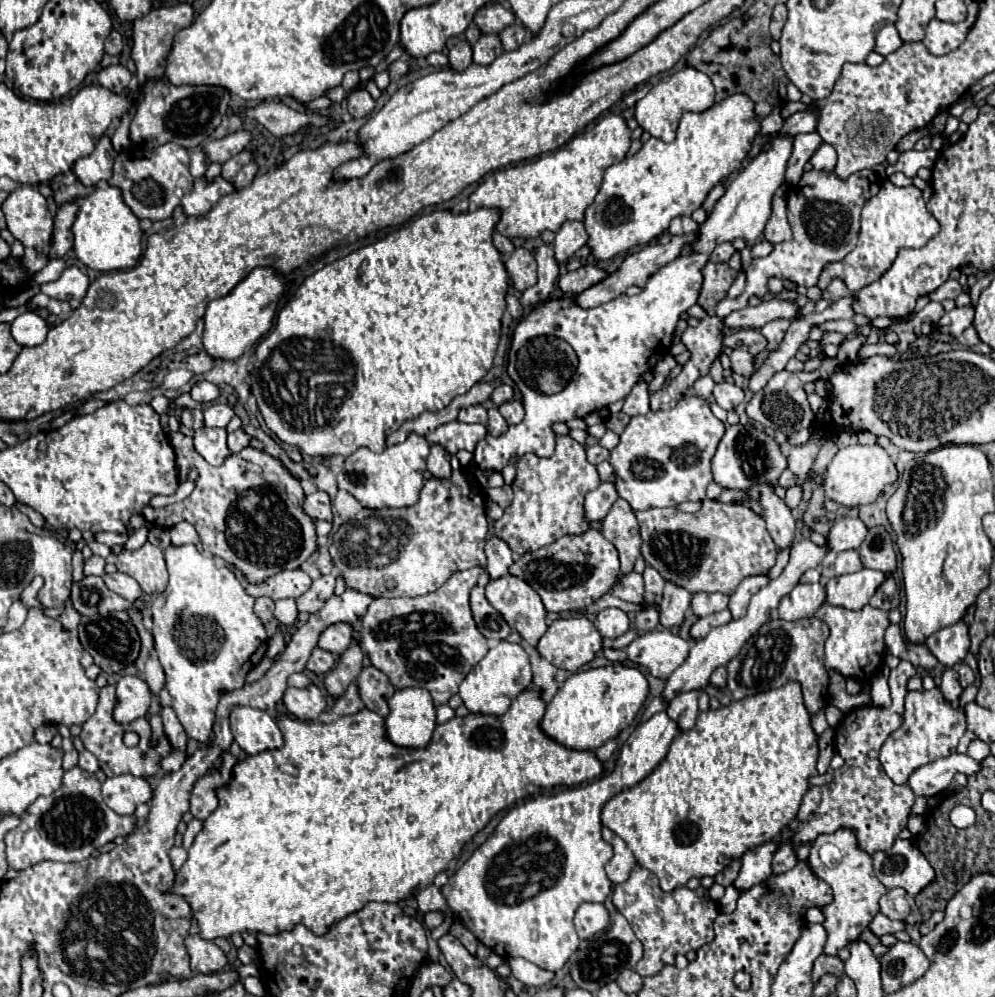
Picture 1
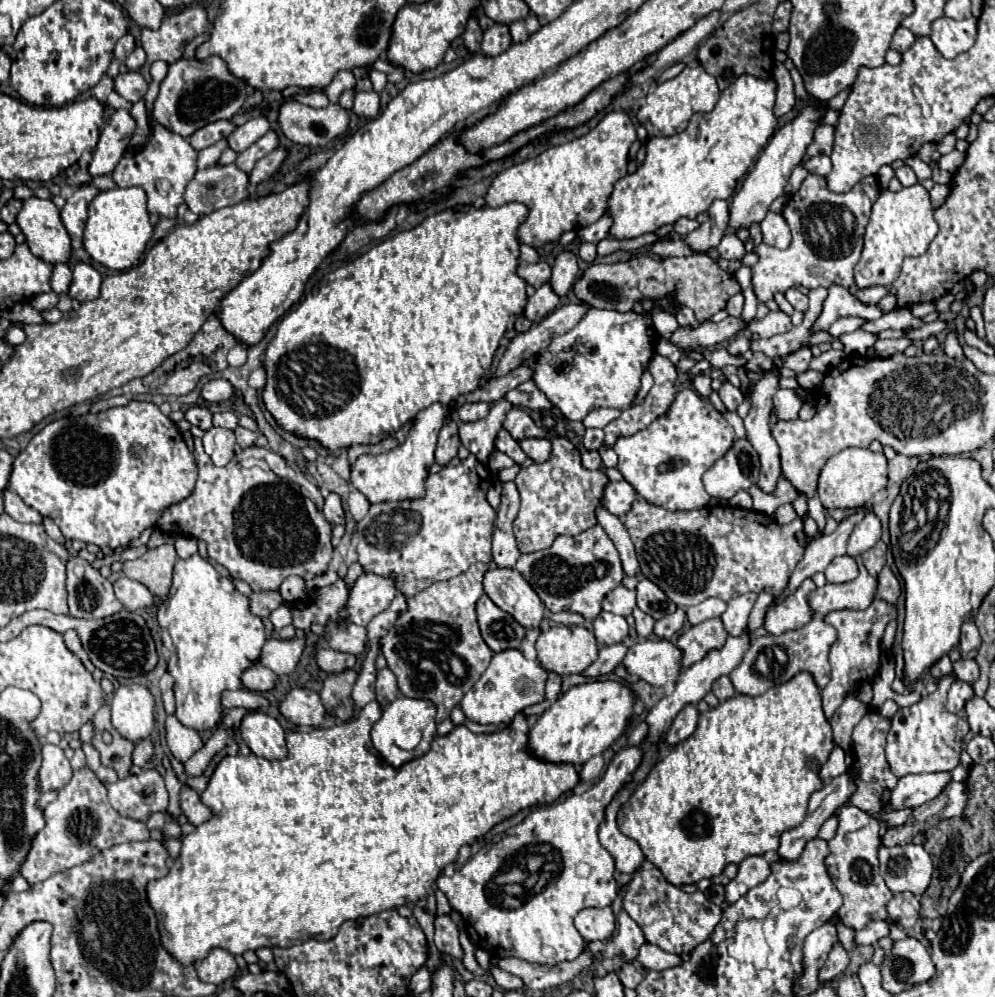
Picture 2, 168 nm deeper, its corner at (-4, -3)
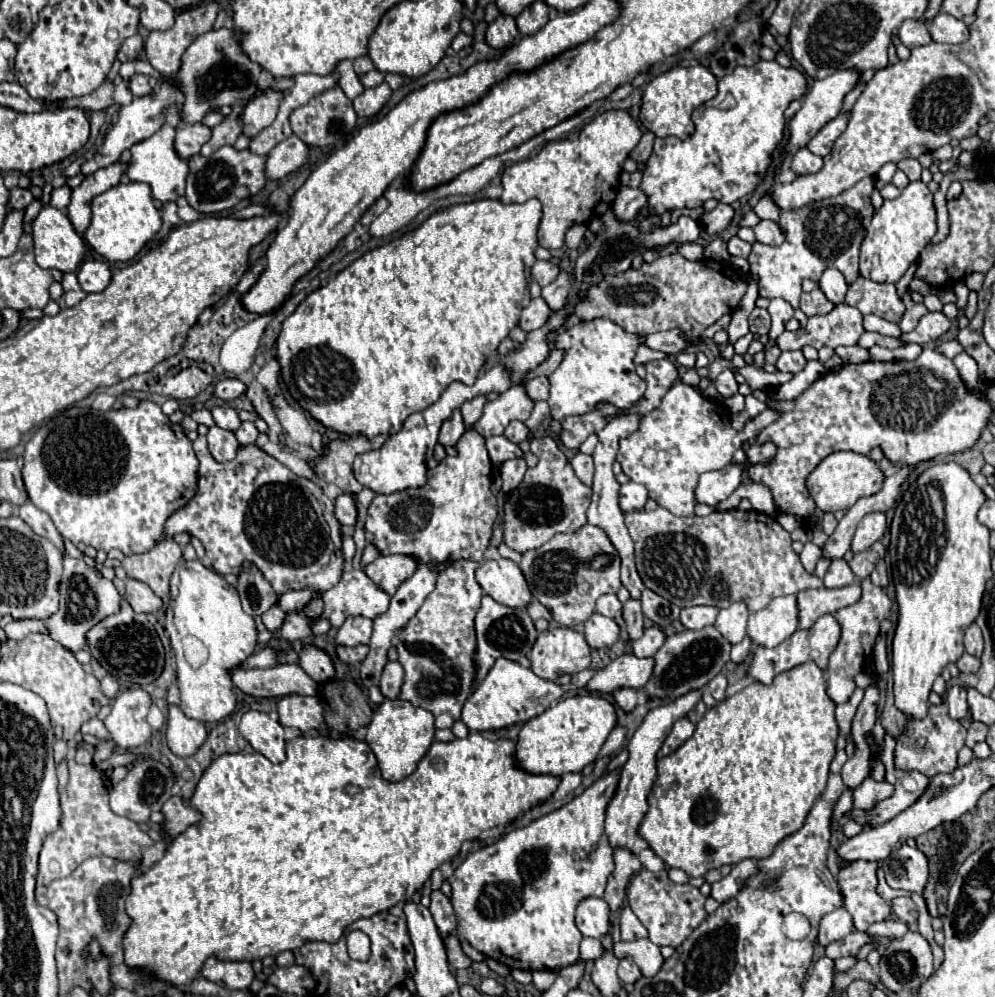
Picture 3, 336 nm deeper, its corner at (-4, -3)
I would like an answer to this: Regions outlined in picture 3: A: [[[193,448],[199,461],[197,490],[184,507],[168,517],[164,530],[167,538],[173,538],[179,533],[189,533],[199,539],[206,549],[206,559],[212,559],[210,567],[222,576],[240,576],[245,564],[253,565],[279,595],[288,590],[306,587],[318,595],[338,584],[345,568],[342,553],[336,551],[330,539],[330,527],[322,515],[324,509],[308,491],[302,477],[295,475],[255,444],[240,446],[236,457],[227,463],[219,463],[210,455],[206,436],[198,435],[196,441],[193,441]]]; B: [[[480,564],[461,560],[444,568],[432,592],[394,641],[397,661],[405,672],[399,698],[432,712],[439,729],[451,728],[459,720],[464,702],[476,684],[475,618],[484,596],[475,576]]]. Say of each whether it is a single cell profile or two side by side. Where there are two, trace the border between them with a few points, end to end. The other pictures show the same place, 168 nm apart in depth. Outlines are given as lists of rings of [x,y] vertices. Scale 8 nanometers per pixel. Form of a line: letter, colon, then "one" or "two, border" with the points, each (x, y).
A: one
B: one

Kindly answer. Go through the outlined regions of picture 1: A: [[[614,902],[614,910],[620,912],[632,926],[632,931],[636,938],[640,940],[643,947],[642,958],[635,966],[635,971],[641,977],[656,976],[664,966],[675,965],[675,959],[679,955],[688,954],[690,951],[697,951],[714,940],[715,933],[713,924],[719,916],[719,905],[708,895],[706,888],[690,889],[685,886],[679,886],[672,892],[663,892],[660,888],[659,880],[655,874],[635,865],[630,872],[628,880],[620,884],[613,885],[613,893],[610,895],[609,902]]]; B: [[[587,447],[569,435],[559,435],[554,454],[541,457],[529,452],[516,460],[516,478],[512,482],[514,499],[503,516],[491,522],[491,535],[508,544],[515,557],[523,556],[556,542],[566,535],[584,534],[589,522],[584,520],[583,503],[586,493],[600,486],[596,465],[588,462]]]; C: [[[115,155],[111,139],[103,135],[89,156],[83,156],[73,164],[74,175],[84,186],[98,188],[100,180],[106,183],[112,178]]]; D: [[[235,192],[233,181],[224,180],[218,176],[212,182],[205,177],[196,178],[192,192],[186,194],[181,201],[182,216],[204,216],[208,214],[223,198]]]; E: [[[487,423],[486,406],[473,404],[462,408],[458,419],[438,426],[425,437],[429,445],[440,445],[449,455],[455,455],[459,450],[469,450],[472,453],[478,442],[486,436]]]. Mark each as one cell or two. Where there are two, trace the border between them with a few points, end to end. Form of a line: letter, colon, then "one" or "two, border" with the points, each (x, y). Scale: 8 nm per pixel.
A: one
B: one
C: one
D: one
E: two, border (457, 419), (466, 423), (486, 425)

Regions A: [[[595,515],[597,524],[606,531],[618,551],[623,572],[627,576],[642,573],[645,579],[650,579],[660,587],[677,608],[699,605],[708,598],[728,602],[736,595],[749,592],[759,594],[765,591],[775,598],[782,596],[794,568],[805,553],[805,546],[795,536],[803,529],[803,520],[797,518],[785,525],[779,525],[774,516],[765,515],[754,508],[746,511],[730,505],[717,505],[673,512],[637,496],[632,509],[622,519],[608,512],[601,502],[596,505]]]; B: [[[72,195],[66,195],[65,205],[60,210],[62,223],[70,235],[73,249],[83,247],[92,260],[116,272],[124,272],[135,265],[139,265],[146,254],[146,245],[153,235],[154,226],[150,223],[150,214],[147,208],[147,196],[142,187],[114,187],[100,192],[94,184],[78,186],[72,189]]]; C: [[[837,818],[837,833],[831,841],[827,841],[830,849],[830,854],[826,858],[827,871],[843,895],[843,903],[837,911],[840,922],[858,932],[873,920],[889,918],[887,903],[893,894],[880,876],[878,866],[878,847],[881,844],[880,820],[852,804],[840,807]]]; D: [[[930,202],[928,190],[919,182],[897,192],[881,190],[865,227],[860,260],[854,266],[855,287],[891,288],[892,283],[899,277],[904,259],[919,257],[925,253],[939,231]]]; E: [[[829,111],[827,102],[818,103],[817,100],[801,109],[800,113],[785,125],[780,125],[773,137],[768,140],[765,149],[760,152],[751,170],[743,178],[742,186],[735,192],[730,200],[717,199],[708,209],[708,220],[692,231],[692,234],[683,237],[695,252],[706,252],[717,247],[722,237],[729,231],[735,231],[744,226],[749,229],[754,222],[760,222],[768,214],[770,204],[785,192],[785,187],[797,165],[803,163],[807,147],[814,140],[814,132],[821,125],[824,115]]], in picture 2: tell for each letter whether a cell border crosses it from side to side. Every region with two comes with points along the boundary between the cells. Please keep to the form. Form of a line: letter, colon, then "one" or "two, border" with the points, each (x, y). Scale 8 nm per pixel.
A: two, border (622, 519), (634, 548), (639, 571)
B: two, border (101, 192), (87, 205), (85, 225), (82, 232), (83, 246)
C: one
D: one
E: two, border (730, 200), (728, 204), (728, 227), (730, 230)

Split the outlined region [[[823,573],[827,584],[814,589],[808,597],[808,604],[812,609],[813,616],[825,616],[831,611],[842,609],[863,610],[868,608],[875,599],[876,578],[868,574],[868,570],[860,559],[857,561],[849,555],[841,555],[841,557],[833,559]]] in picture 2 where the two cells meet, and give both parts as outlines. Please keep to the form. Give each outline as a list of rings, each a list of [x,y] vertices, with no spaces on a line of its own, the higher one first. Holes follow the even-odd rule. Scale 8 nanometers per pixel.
[[[841,555],[830,562],[823,573],[827,579],[827,584],[841,584],[853,581],[859,575],[859,569],[855,558],[849,555]]]
[[[860,559],[857,562],[859,575],[853,581],[841,584],[826,584],[814,589],[808,597],[808,604],[813,616],[825,616],[831,611],[868,608],[875,599],[876,578],[868,574],[868,570]]]

